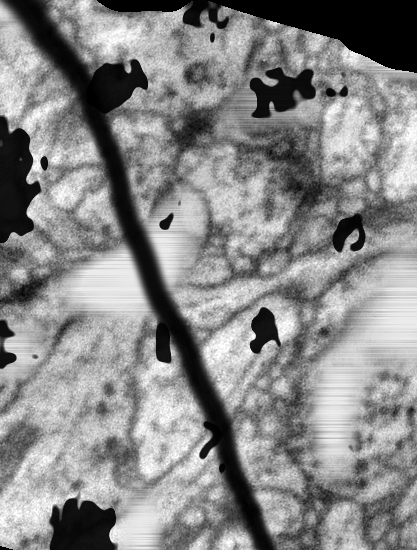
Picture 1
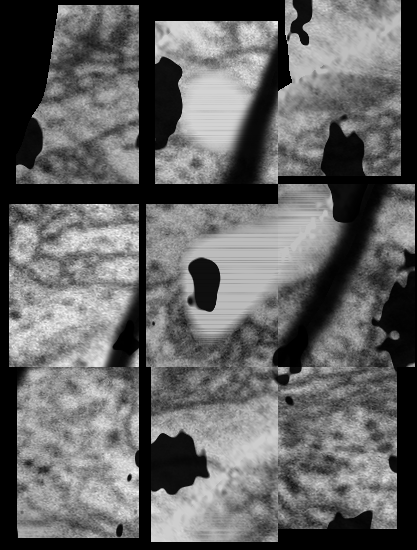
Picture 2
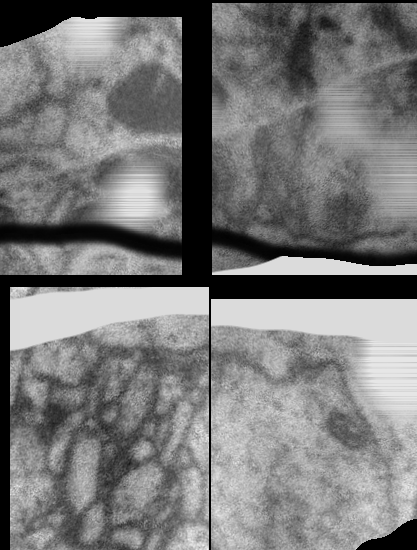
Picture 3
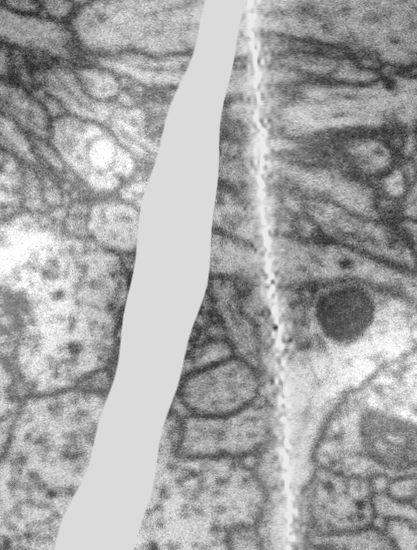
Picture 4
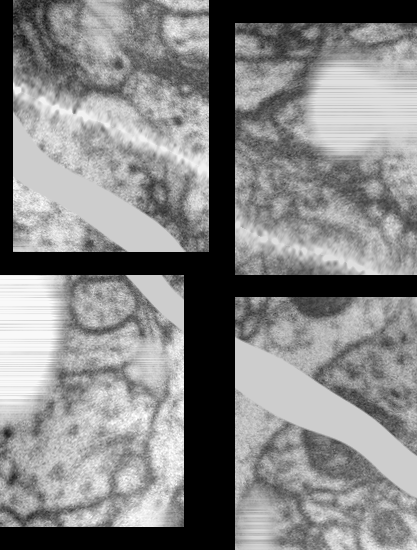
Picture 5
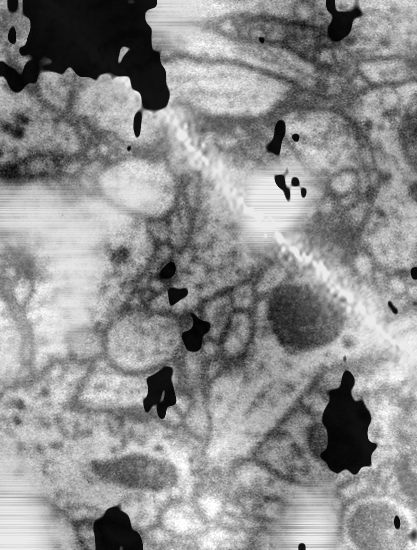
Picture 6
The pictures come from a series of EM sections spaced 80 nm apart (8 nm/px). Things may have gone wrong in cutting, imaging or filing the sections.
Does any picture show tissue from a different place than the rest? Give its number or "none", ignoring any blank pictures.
3

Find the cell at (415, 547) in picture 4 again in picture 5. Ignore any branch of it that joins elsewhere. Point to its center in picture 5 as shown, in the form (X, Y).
(340, 539)

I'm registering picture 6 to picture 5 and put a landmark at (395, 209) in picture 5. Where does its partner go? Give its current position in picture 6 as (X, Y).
(387, 254)

